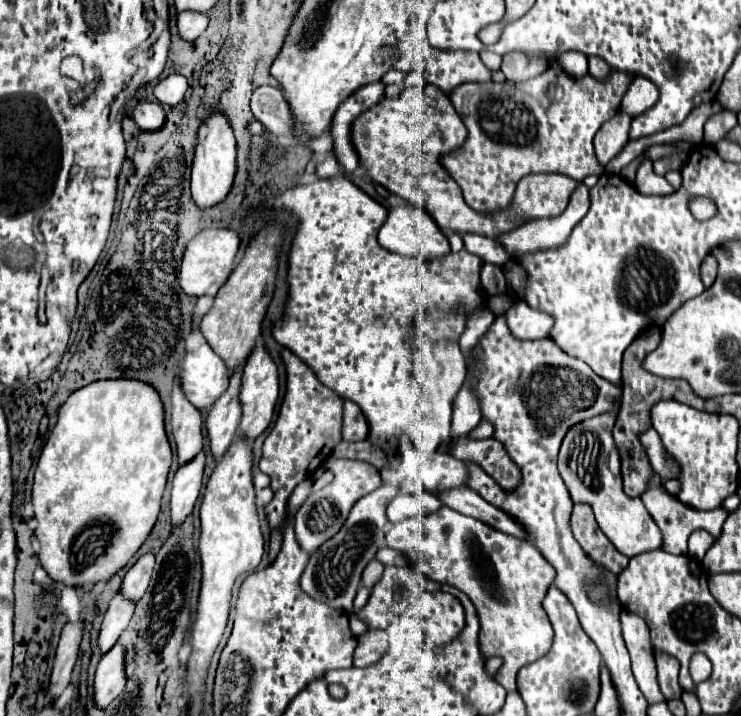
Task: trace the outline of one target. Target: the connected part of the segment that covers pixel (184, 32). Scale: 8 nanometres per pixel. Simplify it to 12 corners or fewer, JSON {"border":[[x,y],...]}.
{"border":[[185,11],[177,17],[183,39],[197,39],[209,25],[207,13]]}

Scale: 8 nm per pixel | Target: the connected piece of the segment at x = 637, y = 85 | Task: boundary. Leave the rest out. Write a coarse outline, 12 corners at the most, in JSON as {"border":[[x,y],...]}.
{"border":[[635,77],[623,95],[621,111],[637,117],[659,101],[659,89]]}

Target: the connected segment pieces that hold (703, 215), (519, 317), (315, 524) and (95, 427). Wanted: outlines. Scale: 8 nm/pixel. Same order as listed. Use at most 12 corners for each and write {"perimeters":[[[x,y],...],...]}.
{"perimeters":[[[694,197],[689,209],[695,219],[711,219],[715,205],[709,199]],[[529,305],[505,313],[517,339],[549,337],[554,319]],[[331,457],[335,479],[295,513],[309,555],[339,533],[351,507],[381,485],[365,461]],[[73,391],[39,455],[37,557],[87,587],[135,555],[173,461],[161,395]]]}

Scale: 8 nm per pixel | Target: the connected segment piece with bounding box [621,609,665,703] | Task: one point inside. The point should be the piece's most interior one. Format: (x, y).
(635, 632)

